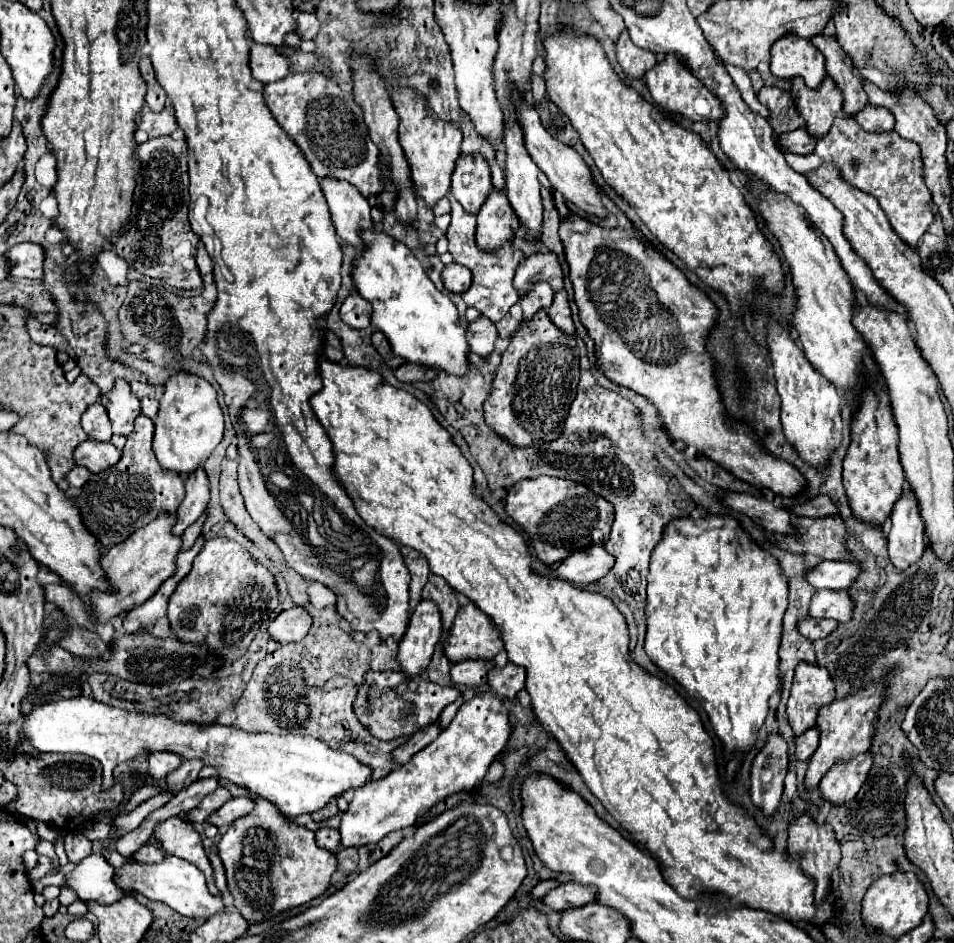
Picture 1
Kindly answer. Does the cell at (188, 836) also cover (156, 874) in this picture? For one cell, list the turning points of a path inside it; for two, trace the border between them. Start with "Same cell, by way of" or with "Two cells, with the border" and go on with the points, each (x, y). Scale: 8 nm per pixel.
Two cells, with the border (169, 855), (181, 857), (186, 861), (194, 863), (196, 867), (199, 867), (205, 873), (208, 889), (213, 894), (221, 896)

